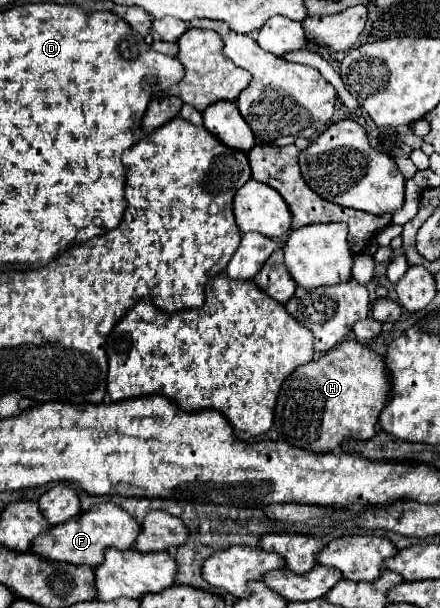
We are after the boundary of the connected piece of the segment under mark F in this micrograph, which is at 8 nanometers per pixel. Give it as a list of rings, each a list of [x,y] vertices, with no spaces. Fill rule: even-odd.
[[[99,503],[89,511],[69,519],[67,523],[53,525],[47,531],[39,533],[31,543],[31,551],[51,561],[95,567],[101,563],[105,547],[117,547],[117,549],[133,547],[133,541],[137,539],[137,531],[141,531],[141,525],[127,511],[123,511],[113,503]]]

